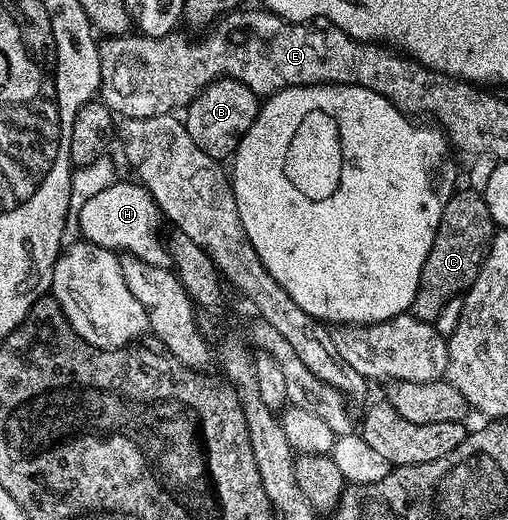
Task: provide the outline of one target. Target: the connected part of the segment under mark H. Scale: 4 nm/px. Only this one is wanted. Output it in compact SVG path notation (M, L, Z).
M113 181L111 186L102 188L102 192L90 196L82 204L78 234L85 242L92 242L113 252L123 252L140 258L148 265L165 266L170 262L168 247L156 233L160 230L162 215L156 202L143 186L133 182Z

